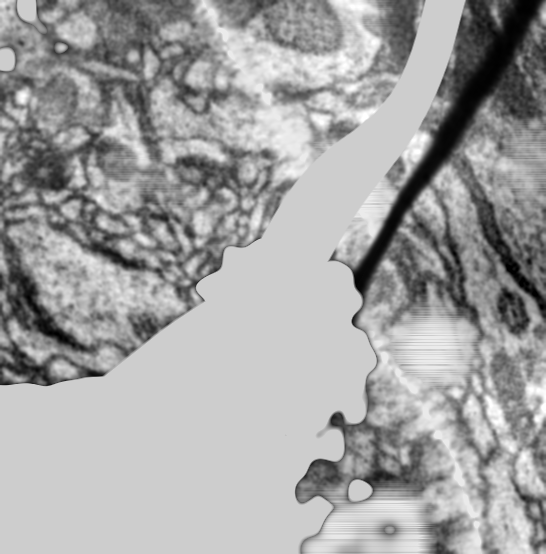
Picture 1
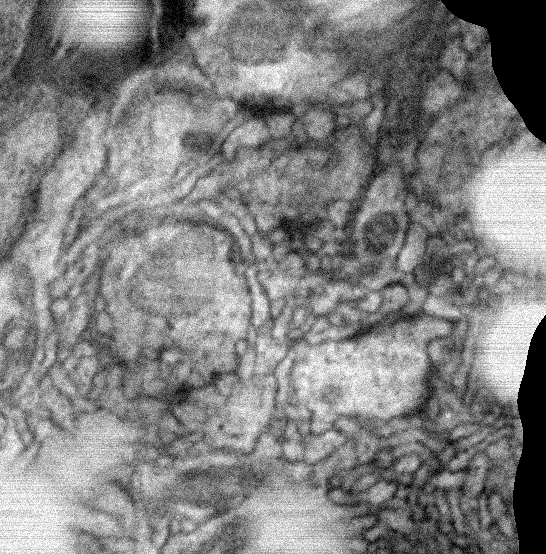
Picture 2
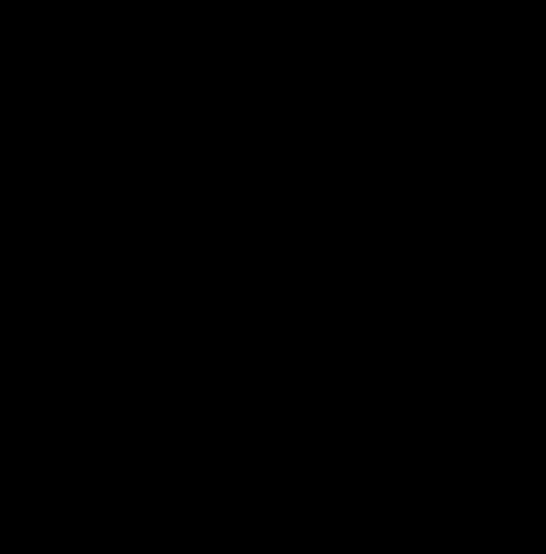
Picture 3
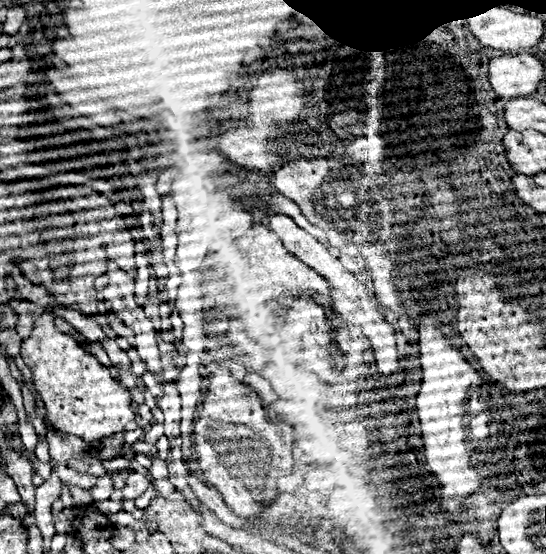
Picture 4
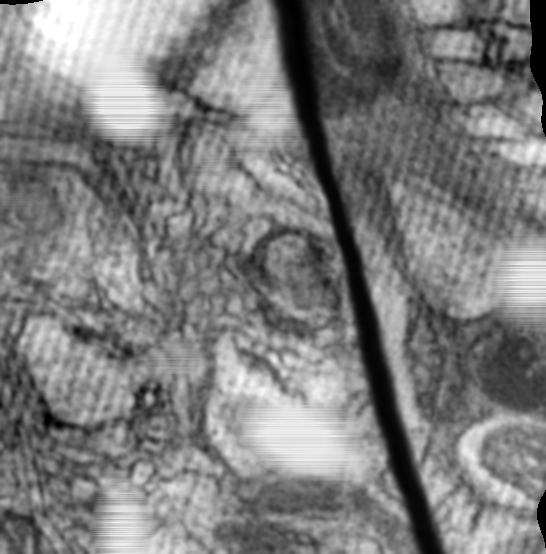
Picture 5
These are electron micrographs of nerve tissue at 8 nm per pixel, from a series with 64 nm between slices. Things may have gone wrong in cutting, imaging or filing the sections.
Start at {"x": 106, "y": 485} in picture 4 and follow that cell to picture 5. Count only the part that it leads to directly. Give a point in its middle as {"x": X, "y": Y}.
{"x": 101, "y": 477}

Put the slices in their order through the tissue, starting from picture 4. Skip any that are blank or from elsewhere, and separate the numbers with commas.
4, 5, 1, 2

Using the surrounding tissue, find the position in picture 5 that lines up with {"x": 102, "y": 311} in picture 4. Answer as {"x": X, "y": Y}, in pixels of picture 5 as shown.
{"x": 95, "y": 300}

